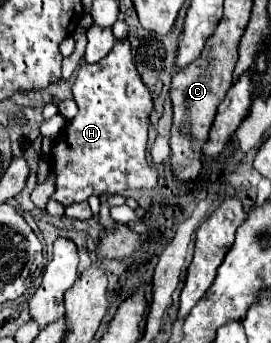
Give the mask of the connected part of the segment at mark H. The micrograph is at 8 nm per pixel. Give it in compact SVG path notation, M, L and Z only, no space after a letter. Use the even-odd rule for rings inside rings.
M116 40L108 56L96 64L82 64L76 72L74 82L74 100L78 104L78 114L68 122L68 128L62 132L62 138L56 138L52 152L52 170L56 174L56 192L52 194L64 206L74 202L84 202L88 196L102 194L122 194L128 188L154 188L158 172L154 164L148 164L146 158L146 140L148 140L148 116L152 112L152 96L144 86L136 66L132 64L130 42Z

